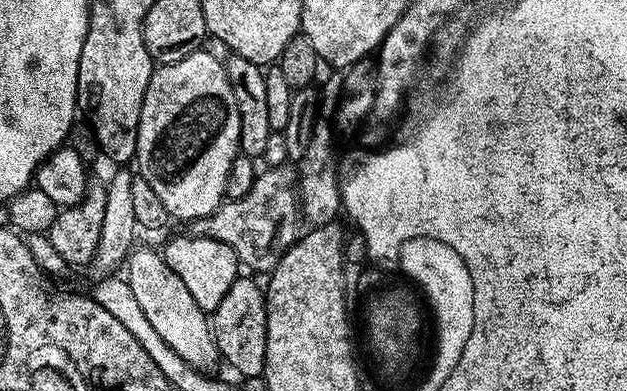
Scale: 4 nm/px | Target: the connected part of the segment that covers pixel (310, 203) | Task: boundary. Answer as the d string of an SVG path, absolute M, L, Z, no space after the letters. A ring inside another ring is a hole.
M330 76L326 85L321 85L318 98L318 117L312 126L312 142L308 142L308 150L304 150L304 158L297 161L297 195L300 201L301 215L311 225L329 224L343 207L342 192L338 189L339 157L334 157L334 140L336 129L332 123L334 108L338 105L338 96L342 92L342 76Z

